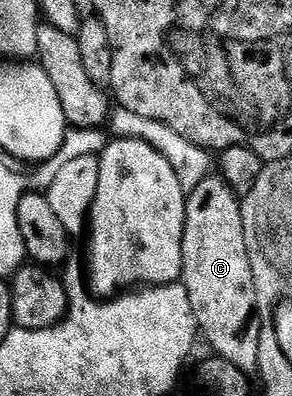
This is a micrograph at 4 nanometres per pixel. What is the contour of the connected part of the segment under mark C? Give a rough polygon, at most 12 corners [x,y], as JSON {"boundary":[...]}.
{"boundary":[[187,194],[181,284],[210,352],[251,375],[261,302],[240,198]]}

